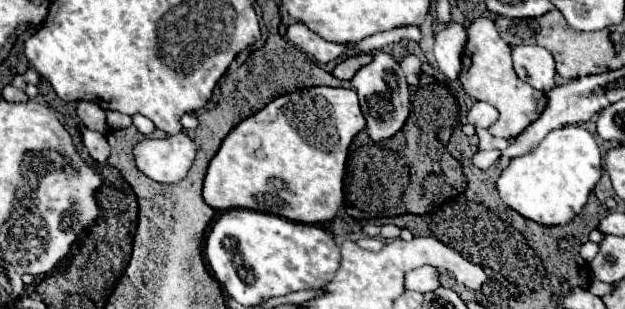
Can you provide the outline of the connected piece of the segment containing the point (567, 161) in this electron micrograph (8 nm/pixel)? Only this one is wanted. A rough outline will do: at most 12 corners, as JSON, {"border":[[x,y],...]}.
{"border":[[582,126],[548,132],[496,182],[544,226],[568,224],[602,176]]}

